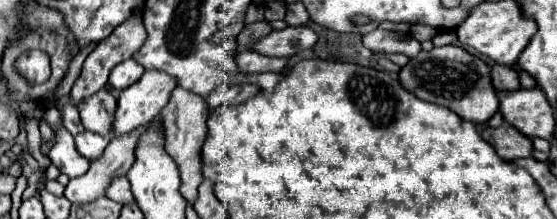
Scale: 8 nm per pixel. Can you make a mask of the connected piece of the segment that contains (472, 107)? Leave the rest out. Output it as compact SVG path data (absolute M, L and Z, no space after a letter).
M445 45L433 47L431 51L421 51L417 57L409 59L409 63L399 71L399 81L407 91L419 99L425 99L427 103L447 107L465 121L487 123L499 107L489 71L491 67L487 63L469 55L465 49Z

